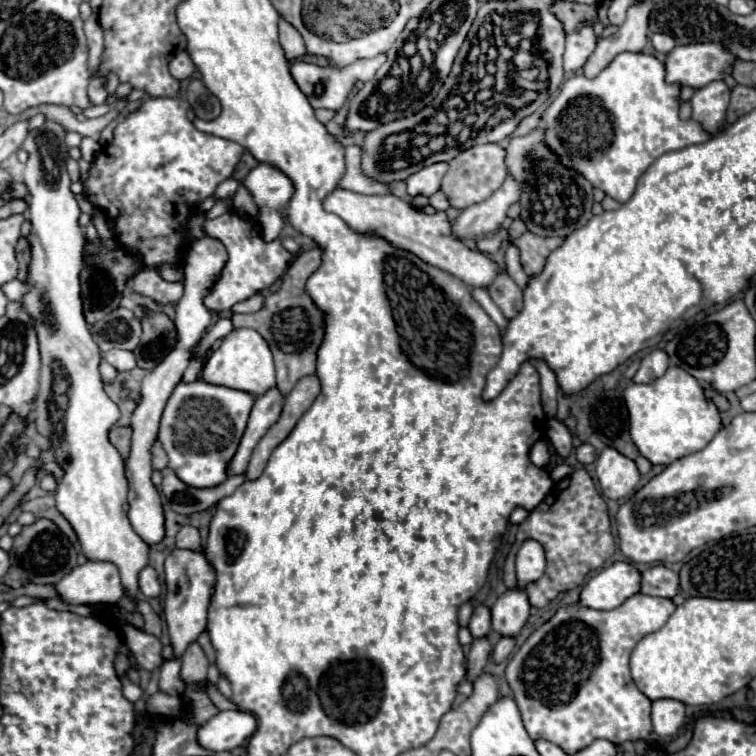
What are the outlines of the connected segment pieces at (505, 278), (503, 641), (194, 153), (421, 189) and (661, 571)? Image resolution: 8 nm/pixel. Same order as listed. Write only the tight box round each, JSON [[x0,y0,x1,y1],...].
[[488,272,522,320],[492,638,516,664],[84,98,244,306],[406,162,448,196],[642,564,680,598]]

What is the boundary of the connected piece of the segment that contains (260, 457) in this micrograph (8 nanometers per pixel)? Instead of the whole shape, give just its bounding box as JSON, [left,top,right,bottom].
[246,374,322,480]

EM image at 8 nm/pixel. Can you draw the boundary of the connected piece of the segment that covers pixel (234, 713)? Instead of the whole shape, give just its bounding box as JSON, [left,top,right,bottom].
[198,710,256,752]

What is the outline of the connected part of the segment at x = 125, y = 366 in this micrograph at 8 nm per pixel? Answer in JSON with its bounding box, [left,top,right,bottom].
[104,350,136,372]

